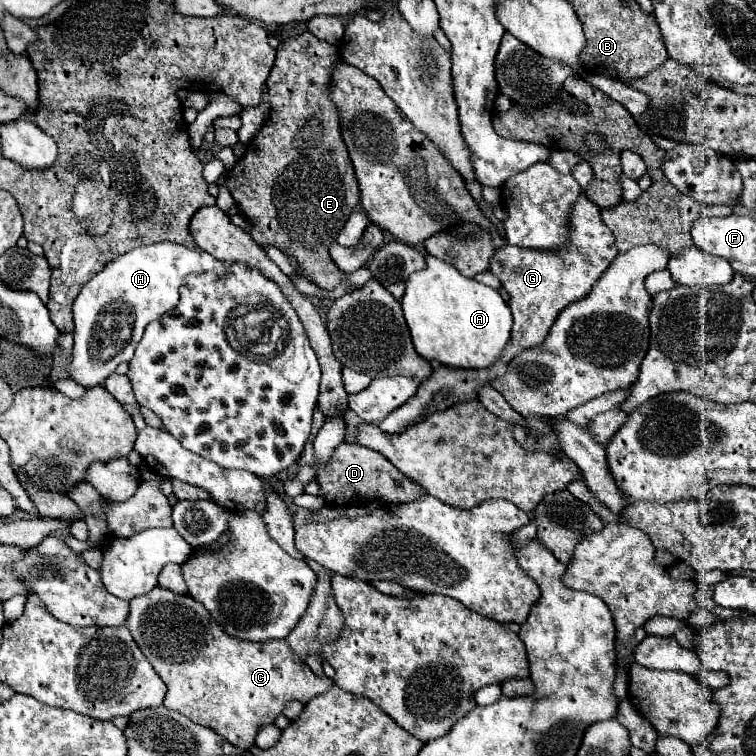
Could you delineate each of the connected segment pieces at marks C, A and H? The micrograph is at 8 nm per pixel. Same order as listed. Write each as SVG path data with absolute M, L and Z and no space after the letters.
M155 587L147 595L131 599L131 611L125 621L125 627L131 631L135 643L143 651L143 655L149 659L157 675L167 685L165 695L165 707L183 713L187 719L191 719L197 725L209 727L233 745L241 749L249 749L255 741L257 731L263 725L269 725L275 721L275 717L281 715L285 703L299 701L304 705L319 693L325 693L333 681L327 677L317 677L313 671L297 661L293 657L293 651L289 649L287 641L267 641L265 645L249 643L249 641L237 641L233 637L225 637L221 633L221 627L209 617L209 611L193 601L193 597L181 597L179 593L169 593L169 589Z
M427 255L427 267L415 271L401 299L415 351L427 361L455 369L489 367L509 341L511 311L499 291L461 275L443 259Z
M161 241L131 249L97 273L73 301L75 347L69 365L71 379L85 389L101 385L123 361L131 361L143 329L179 303L179 287L189 273L213 271L219 277L229 267L203 249L189 249L173 241Z

